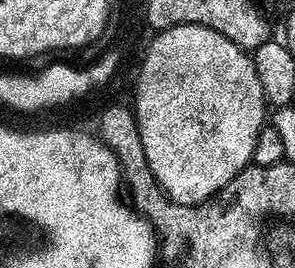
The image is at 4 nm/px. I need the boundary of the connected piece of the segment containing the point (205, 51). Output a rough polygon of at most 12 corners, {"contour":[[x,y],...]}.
{"contour":[[201,24],[151,37],[134,111],[154,178],[202,204],[253,163],[251,55]]}

